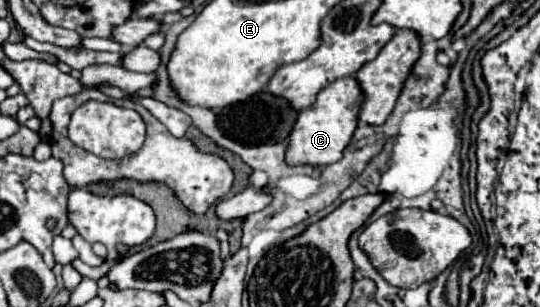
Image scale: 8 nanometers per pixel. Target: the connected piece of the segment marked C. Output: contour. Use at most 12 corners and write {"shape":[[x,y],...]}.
{"shape":[[340,78],[300,110],[288,166],[342,158],[358,122],[358,86]]}

